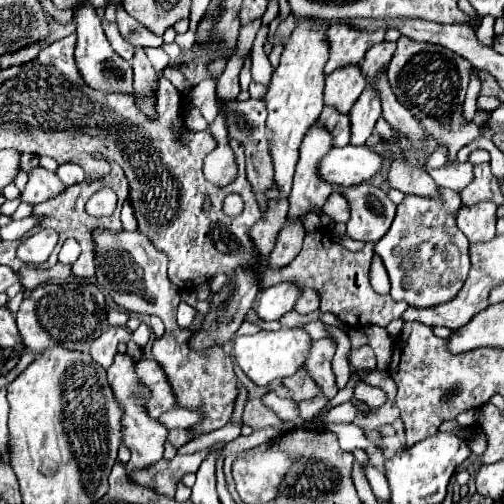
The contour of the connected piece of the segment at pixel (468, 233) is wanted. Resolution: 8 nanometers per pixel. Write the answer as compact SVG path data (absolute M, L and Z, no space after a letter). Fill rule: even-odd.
M492 202L478 203L473 207L461 207L457 213L457 227L469 239L469 243L485 243L491 241L495 233L497 221L497 205Z

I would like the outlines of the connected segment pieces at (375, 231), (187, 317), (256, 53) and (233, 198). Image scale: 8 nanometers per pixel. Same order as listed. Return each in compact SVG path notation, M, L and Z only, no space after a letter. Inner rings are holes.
M367 183L339 191L347 197L351 205L347 235L355 241L377 243L391 227L397 205L385 195L385 191L371 187Z
M181 303L181 305L179 305L179 311L177 311L177 325L179 325L181 329L185 329L185 327L189 327L189 323L193 321L193 317L195 317L195 309L189 307L187 303Z
M261 27L256 35L255 41L252 47L252 68L251 74L253 81L261 83L266 87L269 86L273 68L268 60L268 57L264 51L264 44L268 35L268 27Z
M235 193L227 195L227 199L225 199L225 213L231 215L231 217L235 217L235 215L239 215L241 211L243 211L243 201L241 201L241 197L235 195Z

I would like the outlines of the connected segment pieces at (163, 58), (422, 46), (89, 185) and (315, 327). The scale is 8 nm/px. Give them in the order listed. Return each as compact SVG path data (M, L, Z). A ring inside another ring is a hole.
M145 49L145 53L157 71L161 71L169 65L169 55L163 49Z
M407 37L397 41L395 55L389 63L389 83L393 93L397 95L399 103L405 105L415 119L437 139L437 143L447 145L449 161L455 161L455 155L461 147L477 139L479 129L475 125L467 125L463 121L459 101L463 101L473 65L451 53L445 47L433 43L415 43Z
M113 163L113 173L111 173L111 175L107 175L107 177L103 177L103 179L99 179L99 181L83 181L83 183L79 183L79 185L69 187L65 193L57 195L57 197L53 197L53 199L49 199L49 201L35 205L35 207L33 207L33 215L43 215L43 223L39 223L39 226L33 229L33 231L52 228L59 233L59 243L57 243L55 251L51 253L48 260L42 264L41 267L44 269L53 267L53 265L58 262L58 253L59 249L61 249L61 245L65 243L65 239L73 237L73 239L77 239L77 243L81 245L81 255L79 255L79 259L77 259L77 263L75 263L75 275L77 275L77 277L93 277L93 273L95 273L93 247L95 247L95 245L93 245L93 241L91 241L91 233L93 233L93 229L97 229L97 227L109 229L109 231L115 231L115 233L121 231L119 211L121 211L121 205L123 205L123 201L127 199L127 195L129 195L127 179L125 179L121 167L119 167L117 163ZM103 187L109 187L109 189L113 189L113 191L117 193L117 209L115 209L115 213L109 215L109 217L93 217L93 215L89 215L89 213L85 211L85 203L89 201L89 197L91 197L93 193L97 193L97 191L103 189Z
M311 321L307 325L301 325L301 329L307 331L307 335L311 335L311 339L331 339L331 341L335 341L333 335L325 331L325 325L321 321Z

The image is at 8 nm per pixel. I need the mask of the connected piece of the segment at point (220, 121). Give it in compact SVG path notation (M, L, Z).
M215 117L209 131L217 139L217 147L205 157L205 179L217 187L227 187L237 177L237 159L229 147L225 117Z

